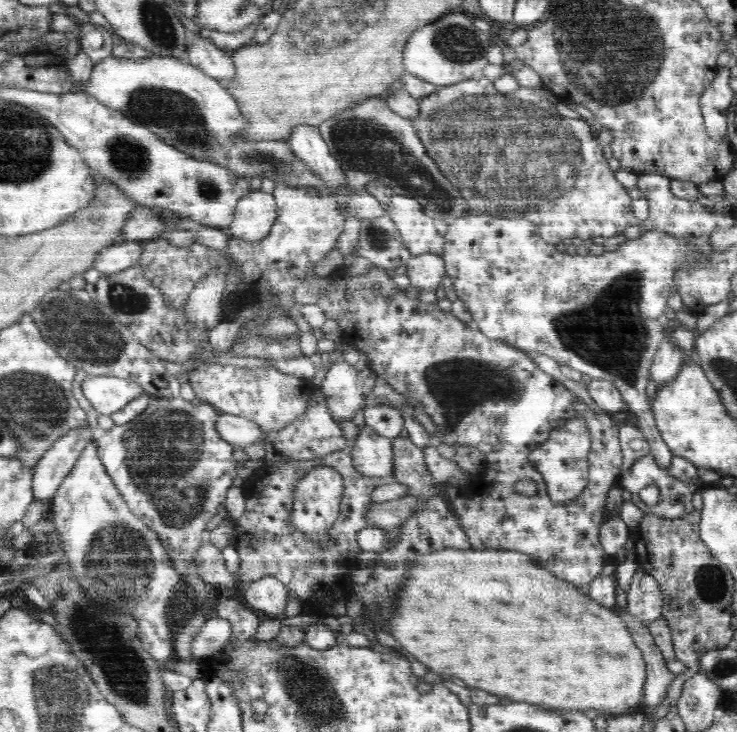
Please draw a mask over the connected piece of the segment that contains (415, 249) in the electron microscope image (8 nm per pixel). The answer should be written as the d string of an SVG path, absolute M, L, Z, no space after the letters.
M394 194L388 202L387 214L394 221L402 242L411 256L418 254L443 254L446 239L438 232L434 219L414 198L404 194Z

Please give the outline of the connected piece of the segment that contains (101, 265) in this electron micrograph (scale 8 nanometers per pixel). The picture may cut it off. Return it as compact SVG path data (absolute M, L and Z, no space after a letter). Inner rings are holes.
M120 240L108 248L102 249L94 259L93 267L103 275L114 274L138 265L142 256L142 243Z

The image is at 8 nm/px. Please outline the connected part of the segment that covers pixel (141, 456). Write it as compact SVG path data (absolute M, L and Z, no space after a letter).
M179 398L154 399L149 408L129 424L100 431L96 438L98 456L130 511L158 533L173 566L193 590L199 607L174 633L175 660L190 662L192 644L202 624L210 620L221 598L218 588L198 575L194 556L202 546L202 532L225 503L228 489L236 478L234 448L216 431L221 412L212 405L194 406Z

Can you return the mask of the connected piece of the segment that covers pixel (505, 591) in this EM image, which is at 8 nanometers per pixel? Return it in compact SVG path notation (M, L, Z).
M446 547L444 552L422 554L412 568L412 576L406 580L404 596L398 602L398 610L394 618L387 621L388 631L400 646L410 652L418 662L428 666L432 672L448 674L464 680L469 687L485 690L501 698L509 698L512 702L529 702L530 704L545 706L556 712L588 712L594 710L599 715L632 714L640 710L644 698L644 684L646 684L646 663L642 652L636 647L633 636L626 628L626 623L609 607L602 606L590 597L587 591L559 579L549 570L542 568L529 554L512 550L452 550Z

